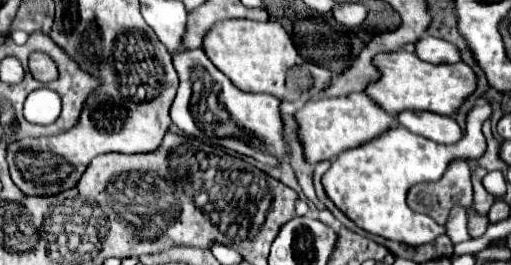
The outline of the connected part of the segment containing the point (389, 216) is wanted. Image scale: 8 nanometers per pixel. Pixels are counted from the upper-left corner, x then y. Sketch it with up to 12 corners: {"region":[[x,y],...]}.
{"region":[[486,98],[452,146],[390,128],[322,176],[362,230],[420,246],[446,232],[406,204],[454,158],[484,154]]}

